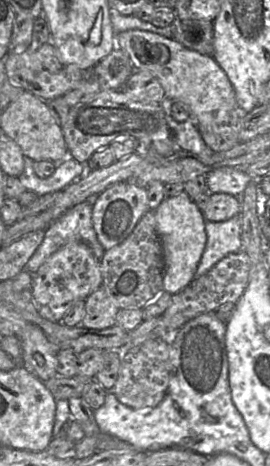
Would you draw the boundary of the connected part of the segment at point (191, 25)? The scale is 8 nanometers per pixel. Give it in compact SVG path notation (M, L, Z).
M175 19L173 40L203 55L213 56L213 21Z

